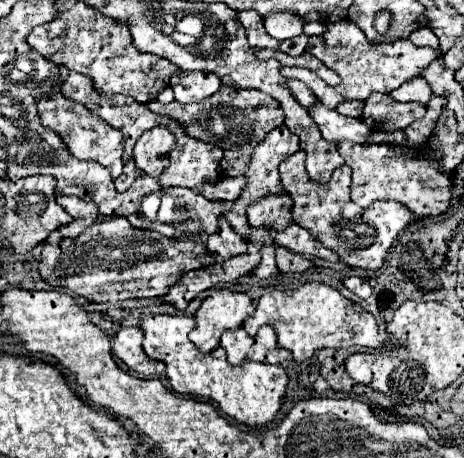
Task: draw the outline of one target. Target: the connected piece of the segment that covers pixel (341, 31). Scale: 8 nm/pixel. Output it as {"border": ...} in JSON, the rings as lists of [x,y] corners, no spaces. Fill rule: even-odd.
{"border":[[[348,20],[328,24],[328,32],[324,36],[312,36],[308,52],[318,60],[322,60],[328,68],[338,72],[338,76],[342,78],[342,84],[328,86],[322,78],[318,78],[314,72],[306,68],[282,68],[280,72],[286,78],[302,80],[308,88],[312,88],[312,92],[326,108],[336,108],[336,104],[346,100],[366,100],[372,92],[388,94],[396,90],[400,84],[412,78],[418,78],[420,72],[428,68],[430,62],[440,58],[440,54],[436,54],[432,48],[418,48],[410,40],[398,40],[394,44],[370,44],[364,32]]]}

